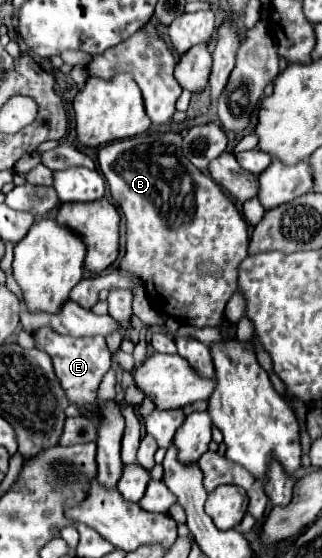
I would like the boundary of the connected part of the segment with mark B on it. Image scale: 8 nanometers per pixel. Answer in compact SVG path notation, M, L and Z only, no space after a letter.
M149 133L149 135L137 135L137 137L131 137L131 139L123 139L123 141L113 141L105 147L99 149L99 167L109 183L109 191L113 195L113 199L117 201L117 205L121 207L123 215L125 215L125 221L127 221L127 233L125 233L125 239L127 239L127 247L125 247L125 255L119 263L119 269L121 271L127 271L127 273L135 273L141 277L145 289L147 289L147 295L149 295L149 301L151 305L155 307L155 311L167 315L167 317L174 317L181 323L191 325L194 327L213 327L217 328L217 325L223 321L223 311L225 311L225 305L227 301L231 299L231 295L235 293L235 279L237 279L237 267L241 263L243 257L247 257L247 247L249 247L249 235L247 235L247 223L243 221L243 217L239 215L233 199L203 171L199 171L197 167L191 167L191 161L183 155L183 149L181 149L181 135L179 133Z

